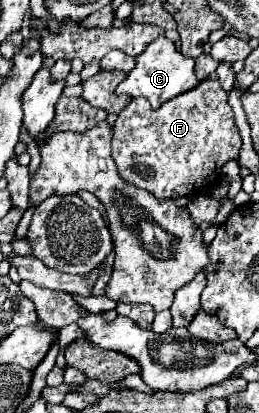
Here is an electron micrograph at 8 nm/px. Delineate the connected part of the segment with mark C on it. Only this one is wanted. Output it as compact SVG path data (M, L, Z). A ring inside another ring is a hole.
M158 37L156 41L152 41L150 47L146 47L146 51L138 55L136 61L136 67L128 73L126 81L118 85L118 95L126 93L130 97L146 97L154 109L162 107L162 103L174 99L176 95L194 89L200 83L194 73L194 59L184 57L180 51L176 51L174 43L166 37Z

